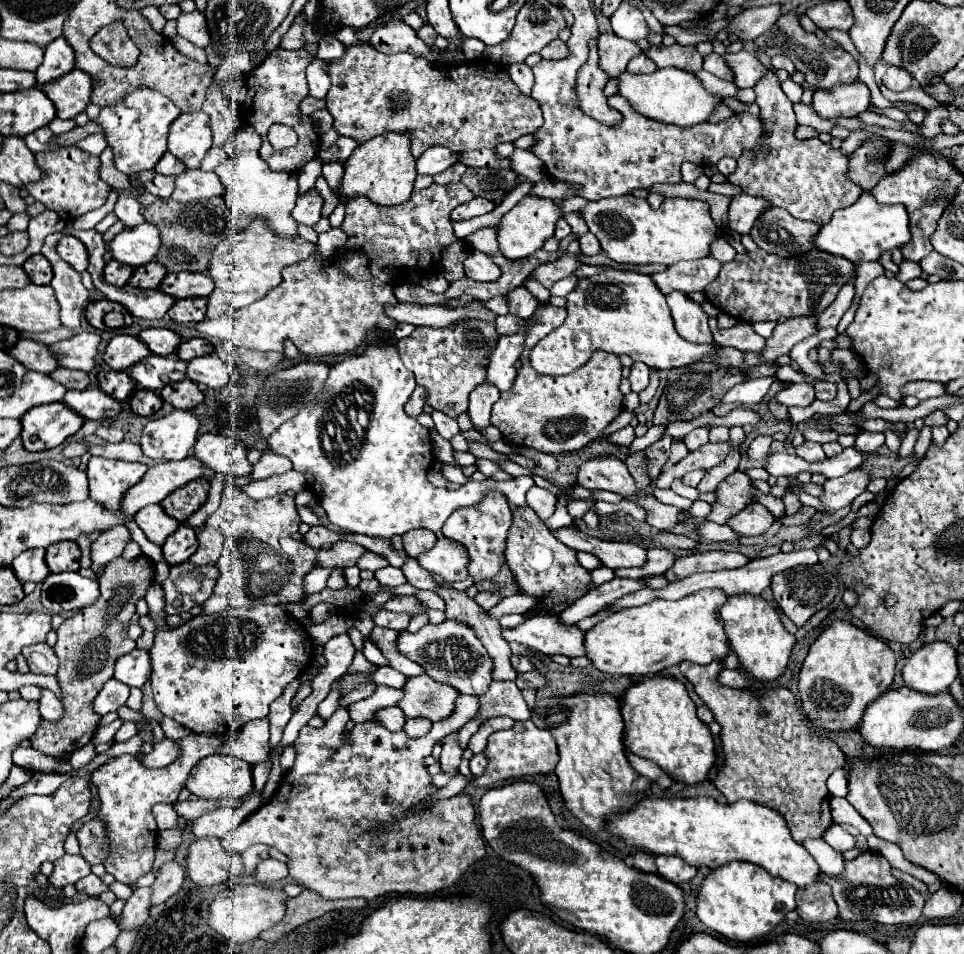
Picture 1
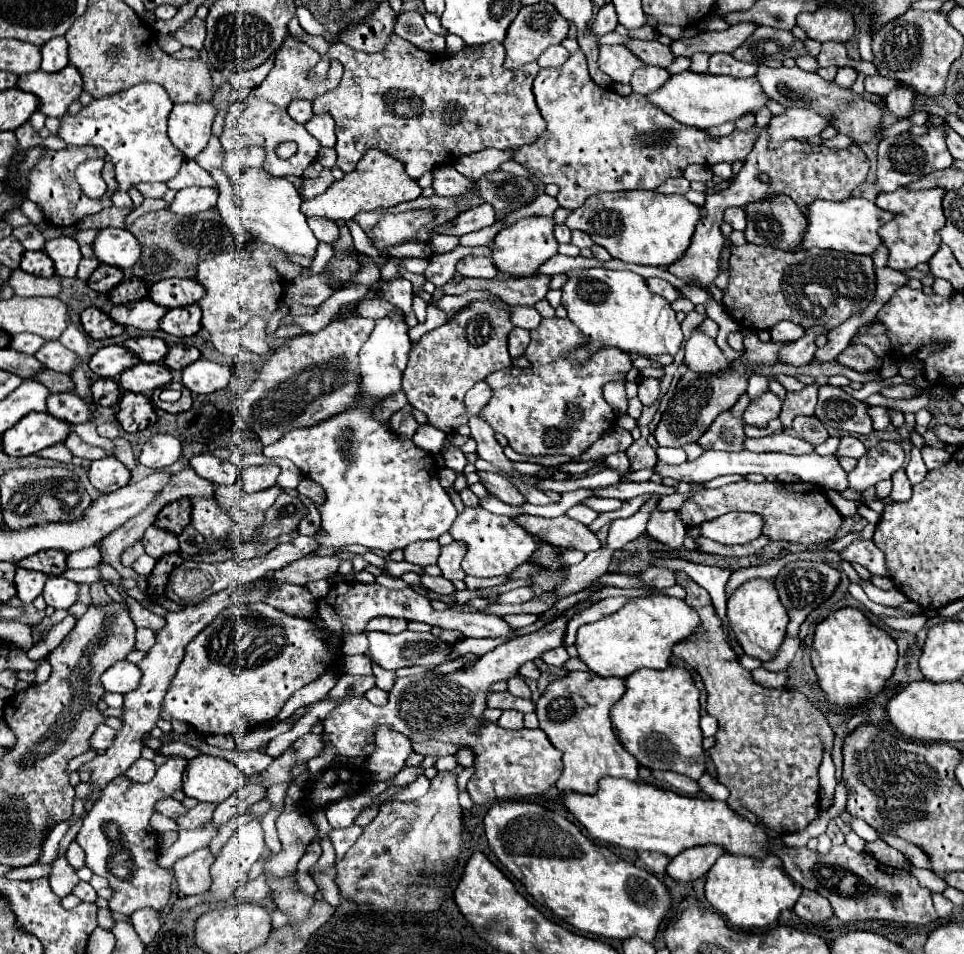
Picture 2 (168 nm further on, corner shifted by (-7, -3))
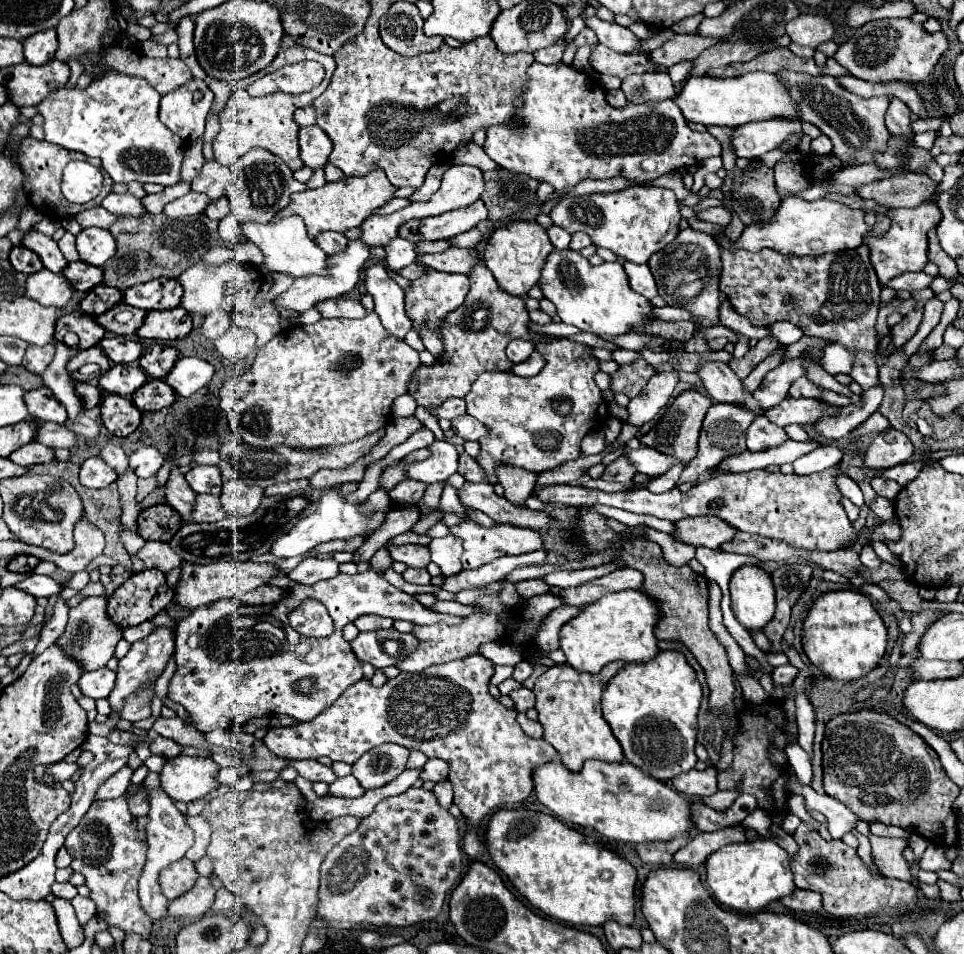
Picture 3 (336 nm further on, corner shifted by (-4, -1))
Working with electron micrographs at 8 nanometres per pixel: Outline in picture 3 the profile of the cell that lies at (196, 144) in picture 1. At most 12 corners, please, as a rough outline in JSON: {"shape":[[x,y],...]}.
{"shape":[[192,77],[162,95],[160,121],[186,143],[202,137],[212,91]]}

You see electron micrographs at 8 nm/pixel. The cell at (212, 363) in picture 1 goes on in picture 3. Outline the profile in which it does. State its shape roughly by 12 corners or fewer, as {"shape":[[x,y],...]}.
{"shape":[[180,357],[164,381],[178,397],[208,385],[214,367]]}

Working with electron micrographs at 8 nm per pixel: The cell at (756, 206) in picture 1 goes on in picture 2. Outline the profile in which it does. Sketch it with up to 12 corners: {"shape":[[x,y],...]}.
{"shape":[[743,207],[725,211],[725,221],[743,231],[747,227],[747,215]]}

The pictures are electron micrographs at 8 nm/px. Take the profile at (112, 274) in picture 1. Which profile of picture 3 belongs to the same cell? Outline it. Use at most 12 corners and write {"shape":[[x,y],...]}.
{"shape":[[84,261],[68,263],[62,275],[78,291],[100,285],[104,273]]}

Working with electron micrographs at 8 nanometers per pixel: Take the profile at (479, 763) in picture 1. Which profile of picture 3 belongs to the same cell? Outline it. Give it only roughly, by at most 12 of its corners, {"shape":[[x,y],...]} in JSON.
{"shape":[[440,781],[432,787],[438,805],[450,809],[450,781]]}

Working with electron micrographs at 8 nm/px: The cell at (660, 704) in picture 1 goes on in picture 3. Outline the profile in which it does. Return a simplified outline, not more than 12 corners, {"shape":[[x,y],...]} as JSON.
{"shape":[[680,651],[626,663],[602,713],[658,781],[694,769],[702,687]]}

